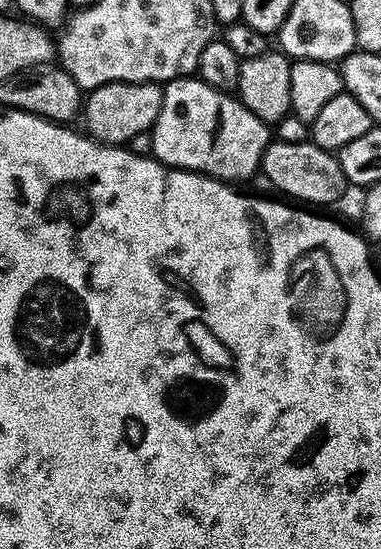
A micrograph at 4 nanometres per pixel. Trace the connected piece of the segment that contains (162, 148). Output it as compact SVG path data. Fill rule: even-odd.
M194 76L166 81L160 114L148 136L153 159L167 168L200 172L223 182L246 180L253 172L257 173L271 139L268 125L245 108L237 95L208 86Z

